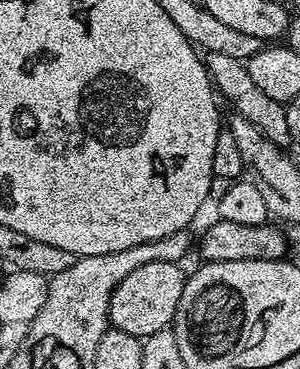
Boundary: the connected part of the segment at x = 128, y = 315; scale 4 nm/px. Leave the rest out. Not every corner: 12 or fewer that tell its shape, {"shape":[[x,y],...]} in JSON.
{"shape":[[135,267],[115,287],[109,323],[139,338],[170,328],[186,270]]}

